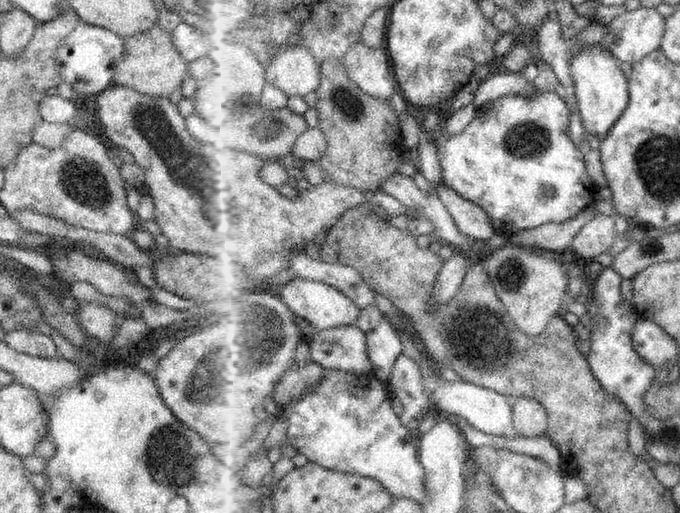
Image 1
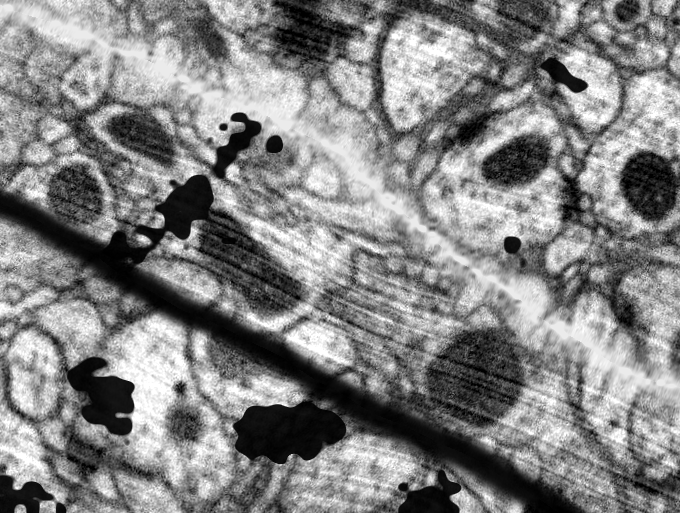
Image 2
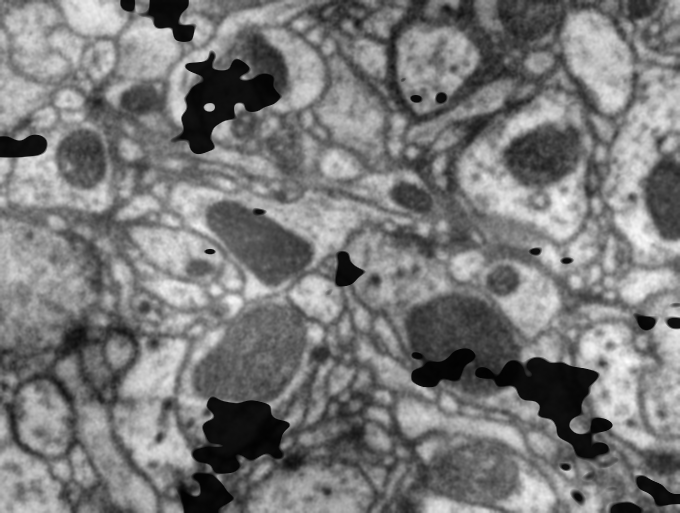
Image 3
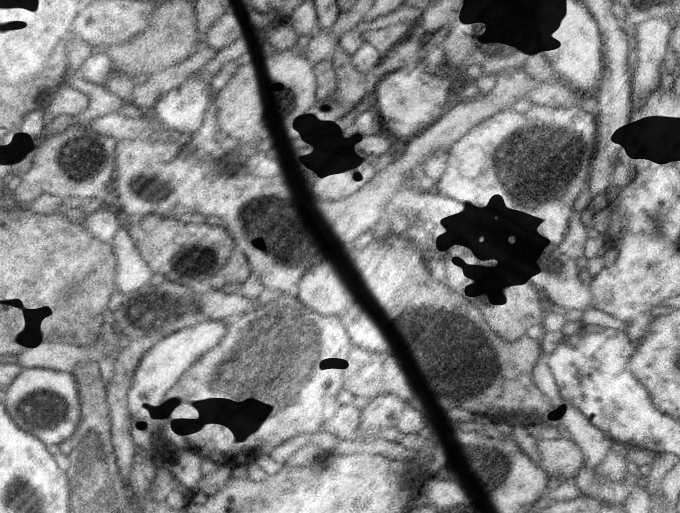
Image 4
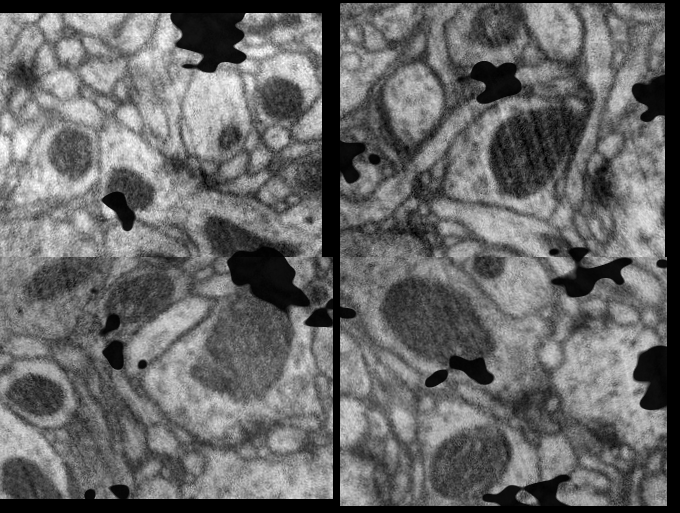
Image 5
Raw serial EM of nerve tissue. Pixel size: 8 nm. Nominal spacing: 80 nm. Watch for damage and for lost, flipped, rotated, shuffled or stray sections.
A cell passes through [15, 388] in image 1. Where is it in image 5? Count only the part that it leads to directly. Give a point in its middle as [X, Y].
[40, 392]

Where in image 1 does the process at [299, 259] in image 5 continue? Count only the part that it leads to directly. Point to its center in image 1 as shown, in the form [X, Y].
[322, 304]

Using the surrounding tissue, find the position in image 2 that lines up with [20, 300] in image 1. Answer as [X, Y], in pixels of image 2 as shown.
[43, 249]

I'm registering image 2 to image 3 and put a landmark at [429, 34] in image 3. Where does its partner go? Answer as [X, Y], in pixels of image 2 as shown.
[417, 45]

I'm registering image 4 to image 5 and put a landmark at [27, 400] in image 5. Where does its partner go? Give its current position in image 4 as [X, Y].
[37, 412]

